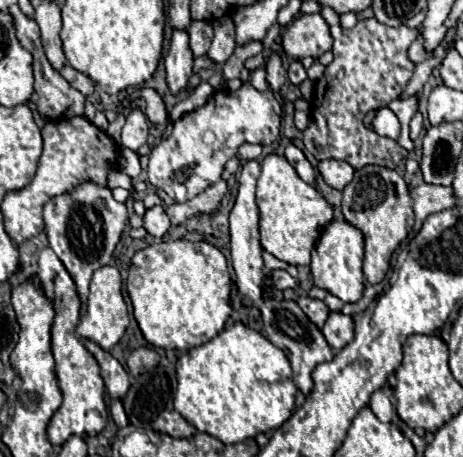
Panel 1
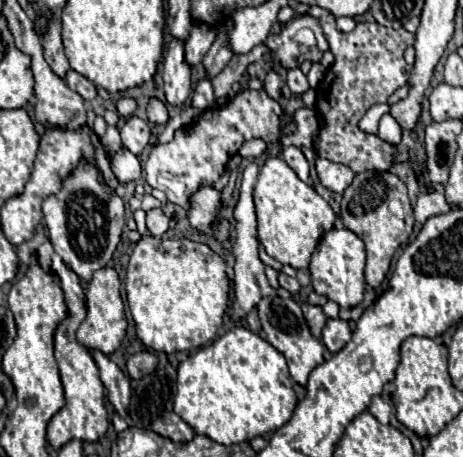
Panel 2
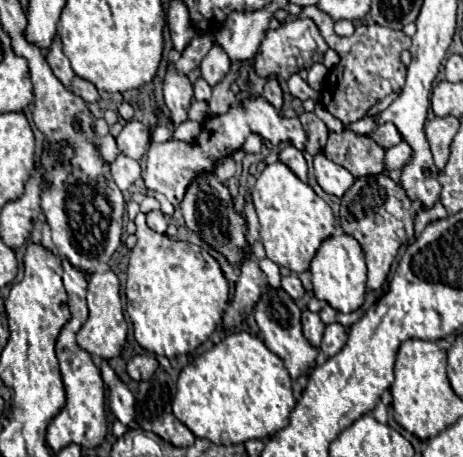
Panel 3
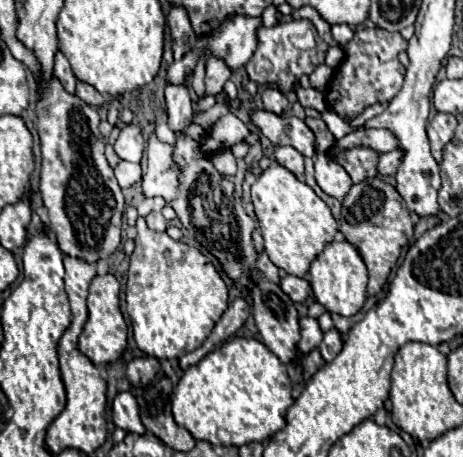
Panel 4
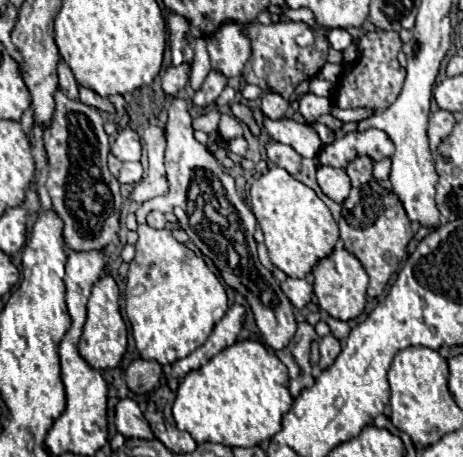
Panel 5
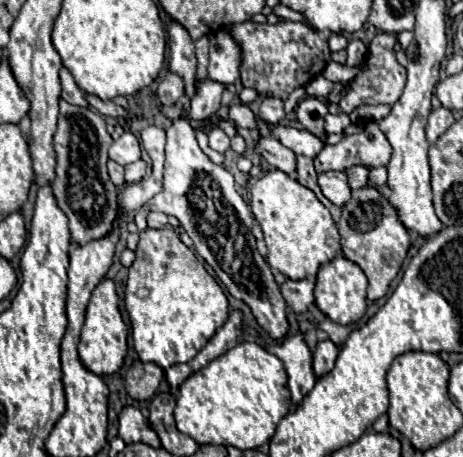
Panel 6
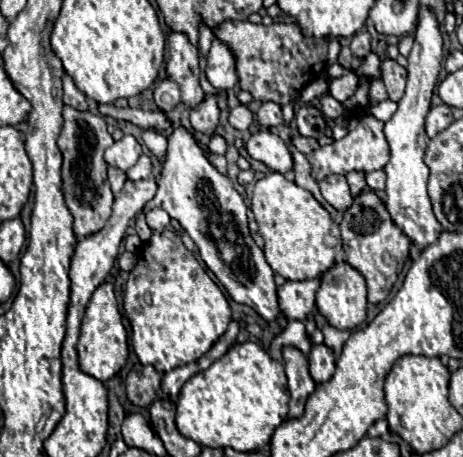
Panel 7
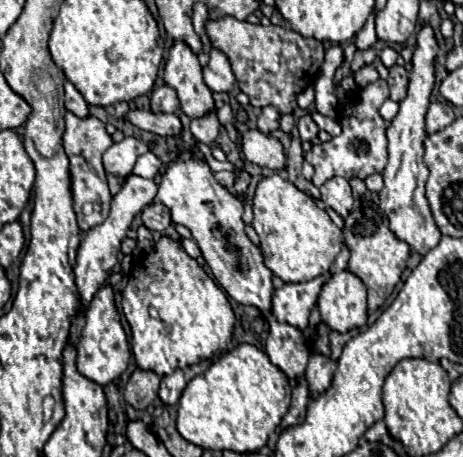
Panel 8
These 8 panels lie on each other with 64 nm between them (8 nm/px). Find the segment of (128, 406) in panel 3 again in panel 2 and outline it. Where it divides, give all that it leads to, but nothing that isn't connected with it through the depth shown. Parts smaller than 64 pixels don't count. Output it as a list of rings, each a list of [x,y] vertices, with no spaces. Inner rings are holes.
[[[90,348],[90,354],[94,356],[98,368],[100,368],[100,380],[106,386],[108,392],[108,400],[112,402],[112,406],[116,408],[116,412],[120,412],[120,416],[126,416],[126,408],[128,408],[128,400],[132,396],[130,390],[130,382],[124,376],[124,372],[100,350]]]

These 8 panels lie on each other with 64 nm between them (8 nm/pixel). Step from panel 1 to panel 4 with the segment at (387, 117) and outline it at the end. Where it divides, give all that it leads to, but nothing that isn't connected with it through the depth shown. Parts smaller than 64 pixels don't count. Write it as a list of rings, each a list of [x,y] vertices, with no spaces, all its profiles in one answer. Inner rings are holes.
[[[366,128],[362,132],[352,132],[352,134],[346,134],[344,138],[336,140],[332,152],[346,150],[346,148],[352,148],[352,146],[368,146],[368,148],[384,154],[384,152],[398,148],[398,140],[396,140],[394,132],[390,132],[386,128],[380,128],[380,130]]]

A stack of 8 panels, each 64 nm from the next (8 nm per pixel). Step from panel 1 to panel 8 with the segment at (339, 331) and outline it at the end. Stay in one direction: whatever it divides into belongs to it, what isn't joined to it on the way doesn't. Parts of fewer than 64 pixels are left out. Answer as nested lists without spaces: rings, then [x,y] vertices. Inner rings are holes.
[[[314,352],[310,356],[308,368],[306,368],[306,380],[312,388],[312,396],[318,396],[320,392],[328,390],[328,386],[332,382],[334,368],[336,368],[336,362],[332,358],[328,358],[324,354],[318,354],[318,352]]]

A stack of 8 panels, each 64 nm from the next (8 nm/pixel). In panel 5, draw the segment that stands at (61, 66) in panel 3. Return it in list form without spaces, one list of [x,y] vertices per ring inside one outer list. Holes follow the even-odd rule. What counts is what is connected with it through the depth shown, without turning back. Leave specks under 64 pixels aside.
[[[64,60],[58,62],[58,82],[60,82],[60,90],[72,98],[72,100],[78,100],[78,82],[72,74],[72,70],[68,68],[68,64]]]

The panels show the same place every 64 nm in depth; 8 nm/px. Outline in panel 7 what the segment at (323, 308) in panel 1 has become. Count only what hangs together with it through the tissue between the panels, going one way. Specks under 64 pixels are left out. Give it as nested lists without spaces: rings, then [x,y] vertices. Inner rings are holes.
[[[284,346],[282,348],[282,360],[284,360],[284,370],[288,376],[288,390],[290,390],[290,412],[288,418],[300,416],[304,412],[304,404],[308,396],[314,392],[316,384],[308,372],[308,356],[302,354],[294,346]]]

